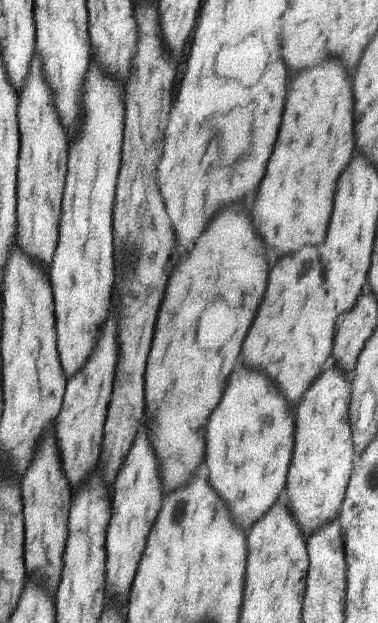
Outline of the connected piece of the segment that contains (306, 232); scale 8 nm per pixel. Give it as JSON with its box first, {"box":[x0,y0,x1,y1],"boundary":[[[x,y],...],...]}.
{"box":[253,60,353,256],"boundary":[[[327,60],[325,66],[303,72],[303,76],[297,74],[289,84],[291,92],[289,100],[285,100],[281,136],[277,136],[269,172],[265,172],[265,180],[257,188],[257,200],[253,200],[253,224],[257,224],[261,240],[277,256],[297,252],[301,246],[321,244],[332,211],[337,176],[345,170],[353,152],[353,102],[347,74],[337,60]]]}

